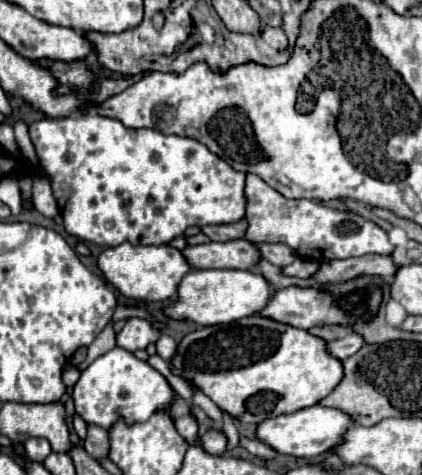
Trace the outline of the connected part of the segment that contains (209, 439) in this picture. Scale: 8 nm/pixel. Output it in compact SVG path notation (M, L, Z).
M208 430L202 436L200 446L204 448L206 454L222 454L226 448L226 436L220 430Z

